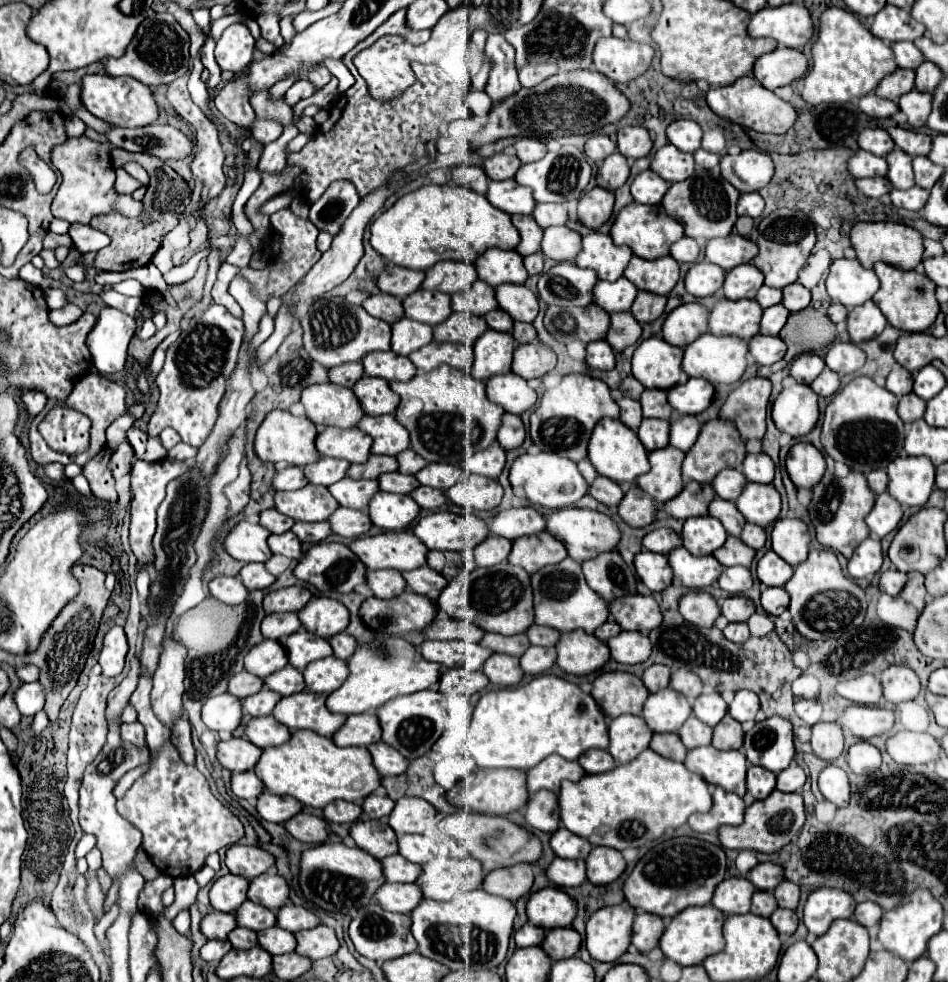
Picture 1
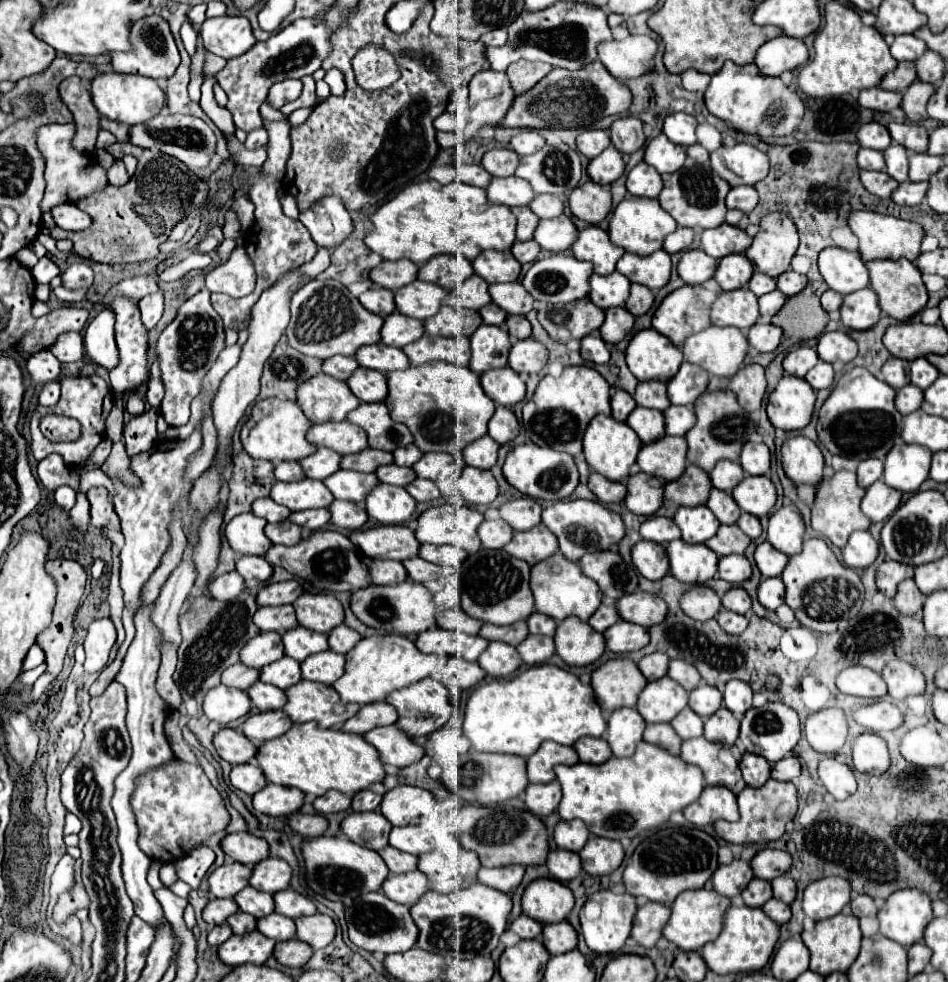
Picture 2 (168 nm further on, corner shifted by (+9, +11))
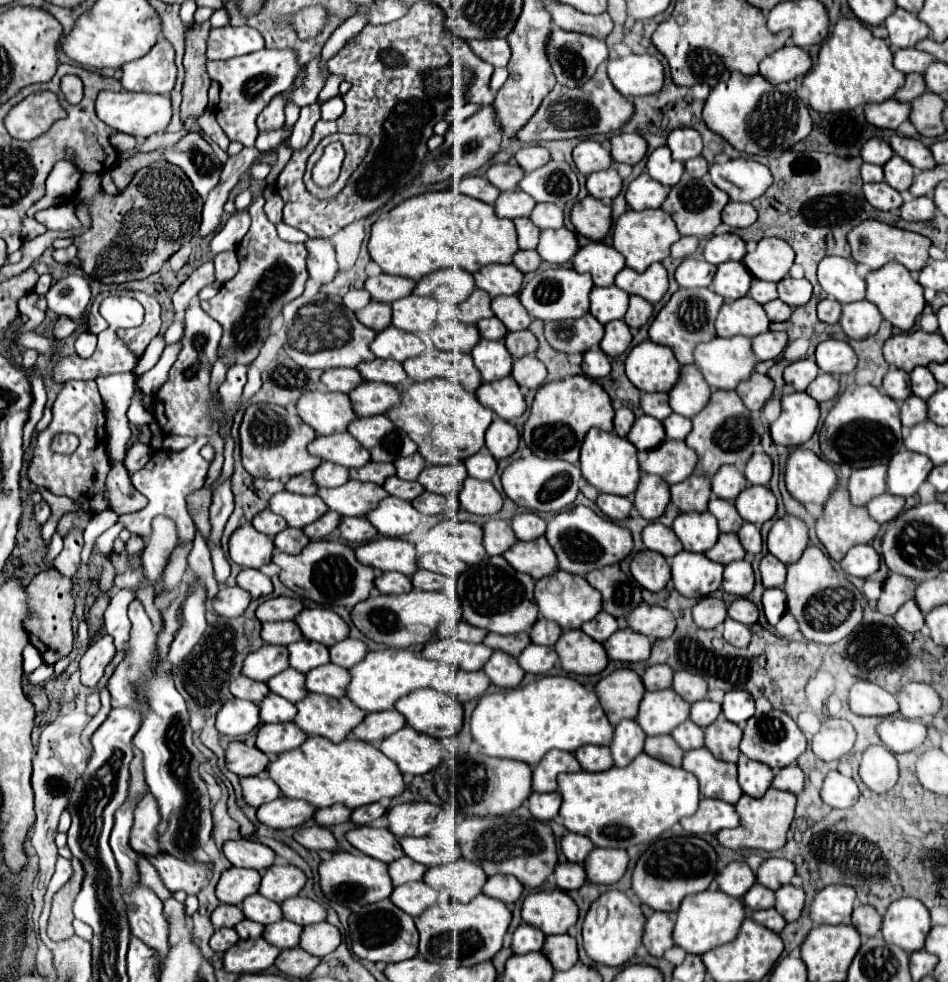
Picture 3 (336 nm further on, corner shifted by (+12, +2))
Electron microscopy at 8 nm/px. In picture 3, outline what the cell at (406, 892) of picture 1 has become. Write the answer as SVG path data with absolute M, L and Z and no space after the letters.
M409 882L409 884L393 888L389 898L397 908L401 908L403 912L407 912L409 916L415 918L427 906L435 904L437 892L433 888L429 888L425 882Z

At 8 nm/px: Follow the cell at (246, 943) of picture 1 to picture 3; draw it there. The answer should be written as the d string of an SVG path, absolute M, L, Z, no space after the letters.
M241 920L237 926L235 926L237 934L241 940L249 940L249 938L261 938L263 934L263 926L253 922L253 920Z

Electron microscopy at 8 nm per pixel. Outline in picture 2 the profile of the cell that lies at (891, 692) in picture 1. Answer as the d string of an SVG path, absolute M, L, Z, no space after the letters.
M900 659L890 661L884 667L882 677L888 685L888 695L896 701L902 701L908 695L922 695L926 689L922 671L914 669L910 663L900 661Z

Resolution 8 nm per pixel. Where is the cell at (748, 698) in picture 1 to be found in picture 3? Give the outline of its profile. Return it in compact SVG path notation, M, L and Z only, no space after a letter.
M733 690L725 694L723 700L723 714L729 722L743 724L755 714L755 702L749 692L745 690Z

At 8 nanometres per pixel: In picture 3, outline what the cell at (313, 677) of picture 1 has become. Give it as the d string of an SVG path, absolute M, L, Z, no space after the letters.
M323 664L321 668L309 670L305 674L305 686L309 692L327 694L331 698L341 698L349 684L349 672L335 664Z

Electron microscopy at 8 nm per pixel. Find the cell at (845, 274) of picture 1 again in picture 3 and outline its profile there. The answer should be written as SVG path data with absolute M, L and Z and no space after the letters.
M827 256L819 262L817 278L821 288L841 304L865 298L865 280L857 274L855 262L841 256Z

